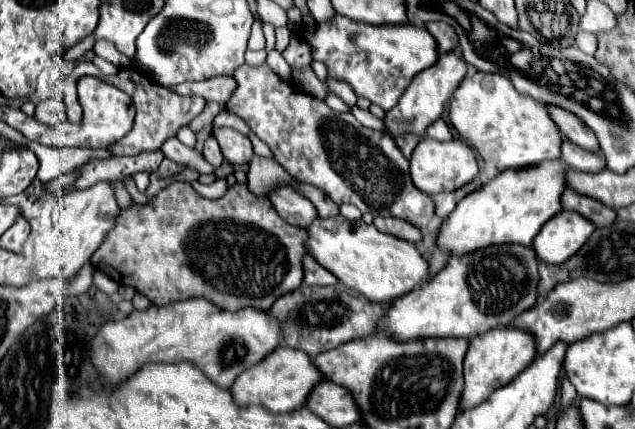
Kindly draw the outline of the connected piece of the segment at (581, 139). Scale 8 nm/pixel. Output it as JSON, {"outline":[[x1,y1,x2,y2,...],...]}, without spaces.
{"outline":[[546,103,544,107,550,113,550,117,558,123,558,127,560,127,560,131,562,131,564,137,568,137,570,141,574,141,580,147,586,147,590,151,598,151,600,149,600,145,596,141,596,135,572,111,566,111,564,107,554,107,550,103]]}

